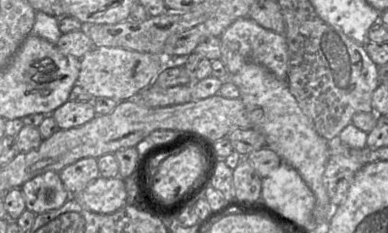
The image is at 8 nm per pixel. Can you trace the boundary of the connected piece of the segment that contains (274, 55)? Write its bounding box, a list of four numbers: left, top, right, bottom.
[220,17,288,80]

